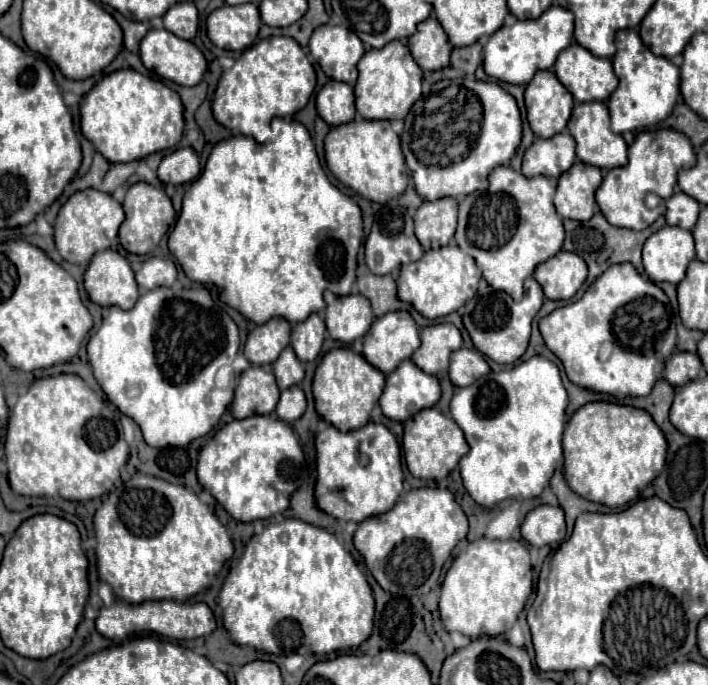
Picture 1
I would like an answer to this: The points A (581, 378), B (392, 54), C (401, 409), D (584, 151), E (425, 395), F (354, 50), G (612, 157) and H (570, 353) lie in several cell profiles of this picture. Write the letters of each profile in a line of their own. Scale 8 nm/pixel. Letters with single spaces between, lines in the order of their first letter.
A H
B
C E
D G
F

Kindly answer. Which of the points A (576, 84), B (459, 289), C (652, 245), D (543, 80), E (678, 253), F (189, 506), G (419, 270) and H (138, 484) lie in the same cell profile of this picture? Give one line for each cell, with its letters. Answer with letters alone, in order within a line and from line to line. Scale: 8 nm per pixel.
A
B G
C E
D
F H

